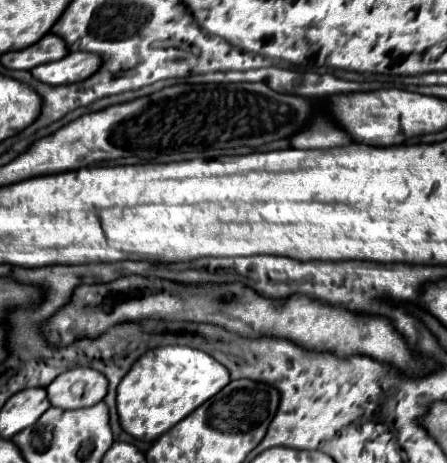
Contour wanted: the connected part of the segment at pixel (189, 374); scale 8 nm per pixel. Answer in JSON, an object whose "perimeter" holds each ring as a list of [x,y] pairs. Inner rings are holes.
{"perimeter":[[[161,346],[143,354],[123,376],[117,388],[117,412],[125,432],[153,442],[229,382],[223,364],[189,346]]]}

